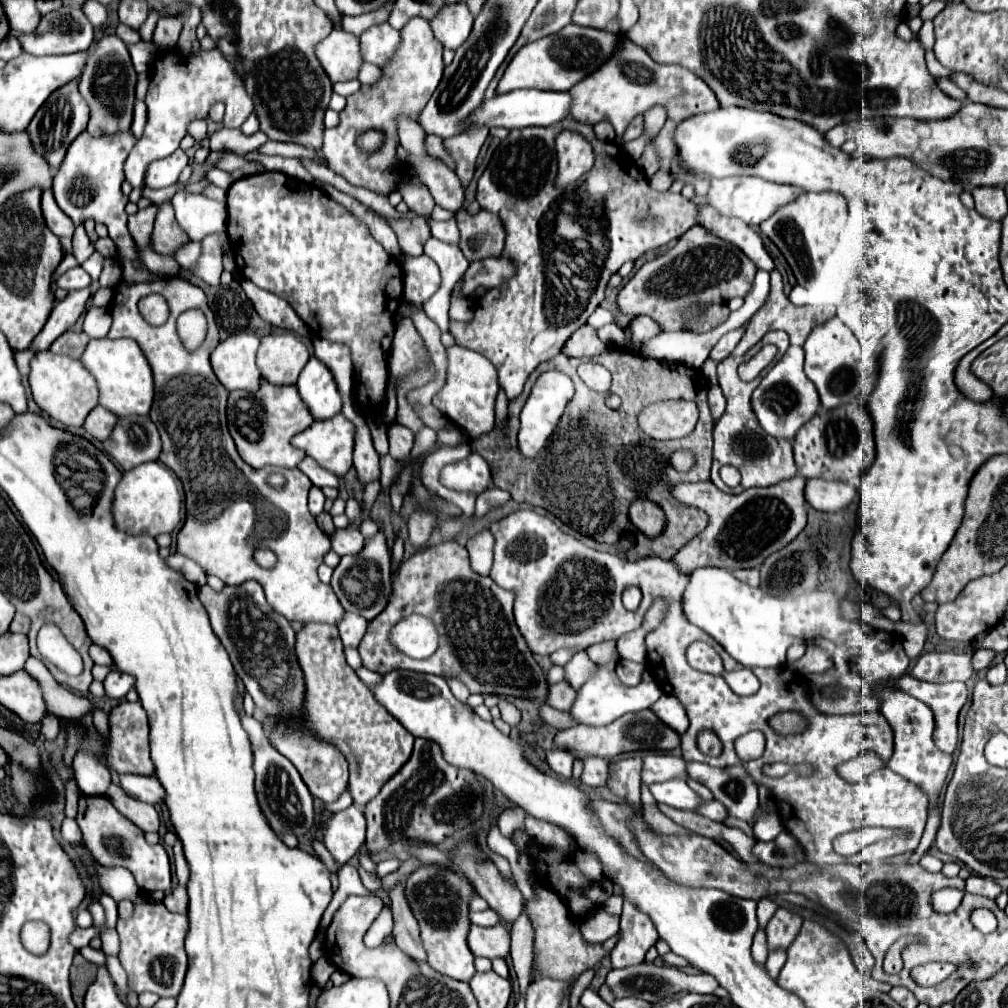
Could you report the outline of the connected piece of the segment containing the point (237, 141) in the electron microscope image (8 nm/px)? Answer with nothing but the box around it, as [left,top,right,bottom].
[208,130,268,154]

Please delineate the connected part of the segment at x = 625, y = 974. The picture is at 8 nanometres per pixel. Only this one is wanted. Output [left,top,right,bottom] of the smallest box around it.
[606,964,720,1002]

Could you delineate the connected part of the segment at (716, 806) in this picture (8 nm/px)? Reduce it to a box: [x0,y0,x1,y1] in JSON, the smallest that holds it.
[694,800,728,822]

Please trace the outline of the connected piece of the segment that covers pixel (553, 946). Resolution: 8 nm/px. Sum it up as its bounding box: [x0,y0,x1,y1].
[528,886,618,980]

